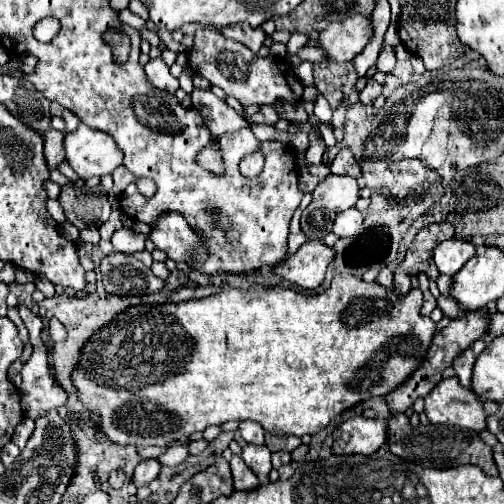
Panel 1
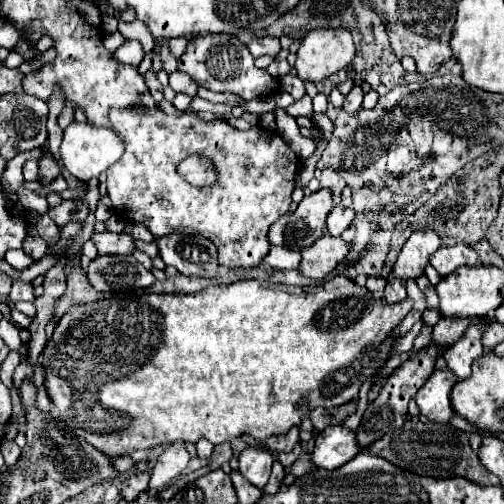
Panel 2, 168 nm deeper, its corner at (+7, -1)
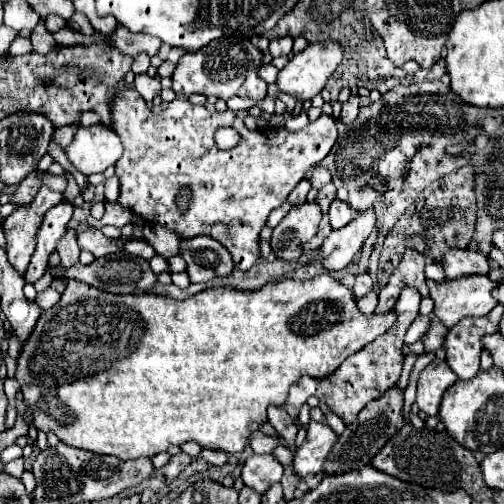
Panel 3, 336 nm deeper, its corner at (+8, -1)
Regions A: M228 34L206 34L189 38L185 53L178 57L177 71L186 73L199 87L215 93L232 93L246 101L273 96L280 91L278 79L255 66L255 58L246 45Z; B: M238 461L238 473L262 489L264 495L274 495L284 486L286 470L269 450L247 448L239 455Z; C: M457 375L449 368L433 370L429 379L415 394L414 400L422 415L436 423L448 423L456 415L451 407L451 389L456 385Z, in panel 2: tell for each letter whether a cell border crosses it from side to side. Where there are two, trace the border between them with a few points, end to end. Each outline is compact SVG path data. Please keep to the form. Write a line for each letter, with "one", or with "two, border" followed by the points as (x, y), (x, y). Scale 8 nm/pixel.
A: one
B: two, border (275, 459), (271, 465), (269, 478), (262, 489)
C: one

